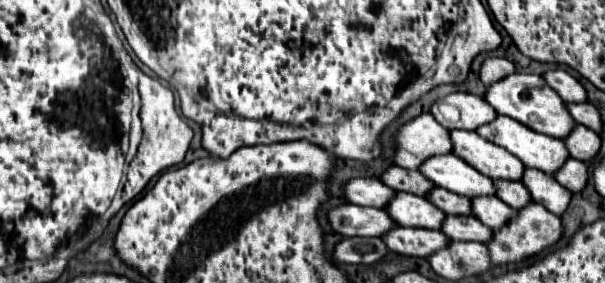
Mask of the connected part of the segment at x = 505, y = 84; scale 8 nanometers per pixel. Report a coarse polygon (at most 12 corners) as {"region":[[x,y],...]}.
{"region":[[541,74],[489,86],[499,114],[563,140],[577,126]]}

